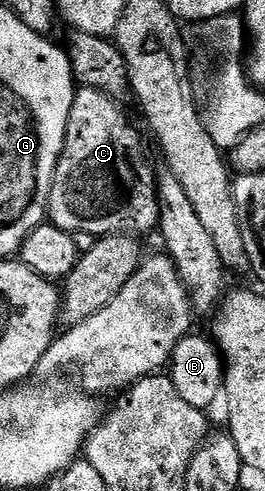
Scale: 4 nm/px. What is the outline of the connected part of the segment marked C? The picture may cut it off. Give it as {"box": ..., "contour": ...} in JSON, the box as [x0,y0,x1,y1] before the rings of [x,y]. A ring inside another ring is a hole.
{"box":[46,87,159,238],"contour":[[[79,87],[75,91],[64,138],[64,150],[56,162],[46,207],[49,223],[60,230],[69,233],[83,231],[99,238],[115,234],[153,233],[158,227],[159,177],[156,172],[154,176],[154,168],[146,157],[146,148],[138,141],[138,132],[134,129],[129,114],[118,103],[115,97],[95,88]]]}

